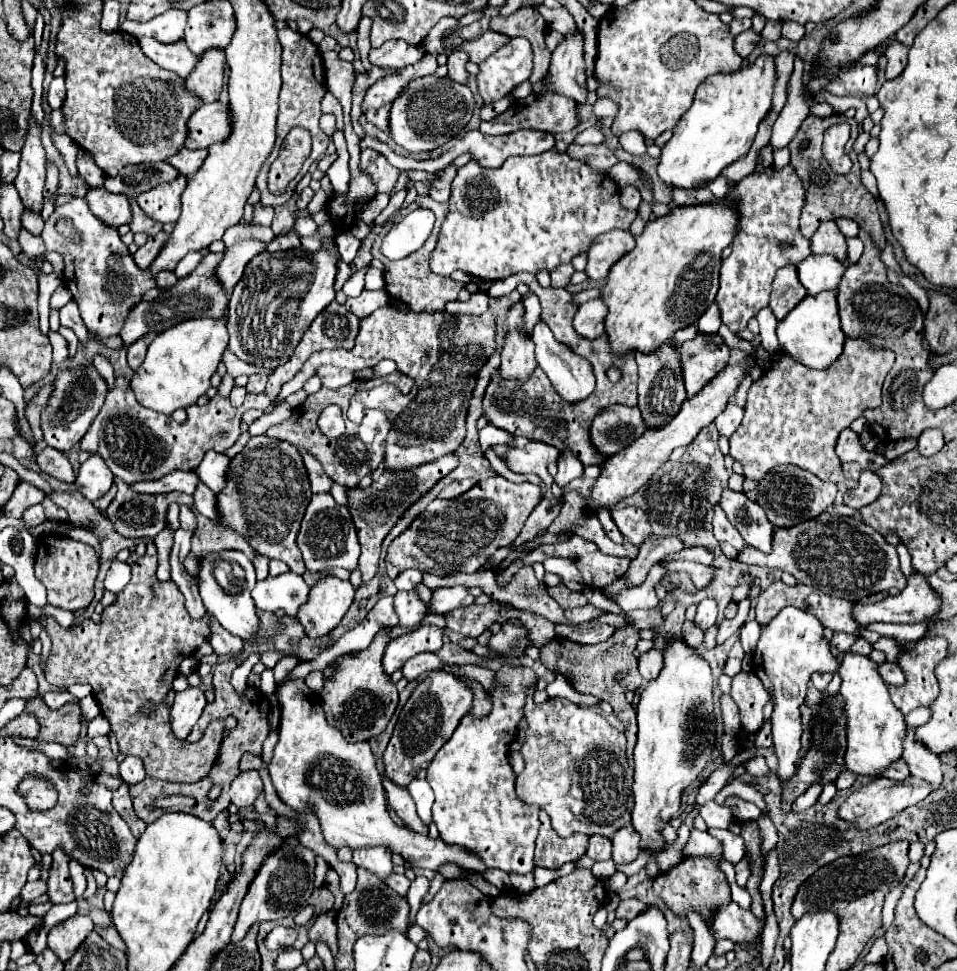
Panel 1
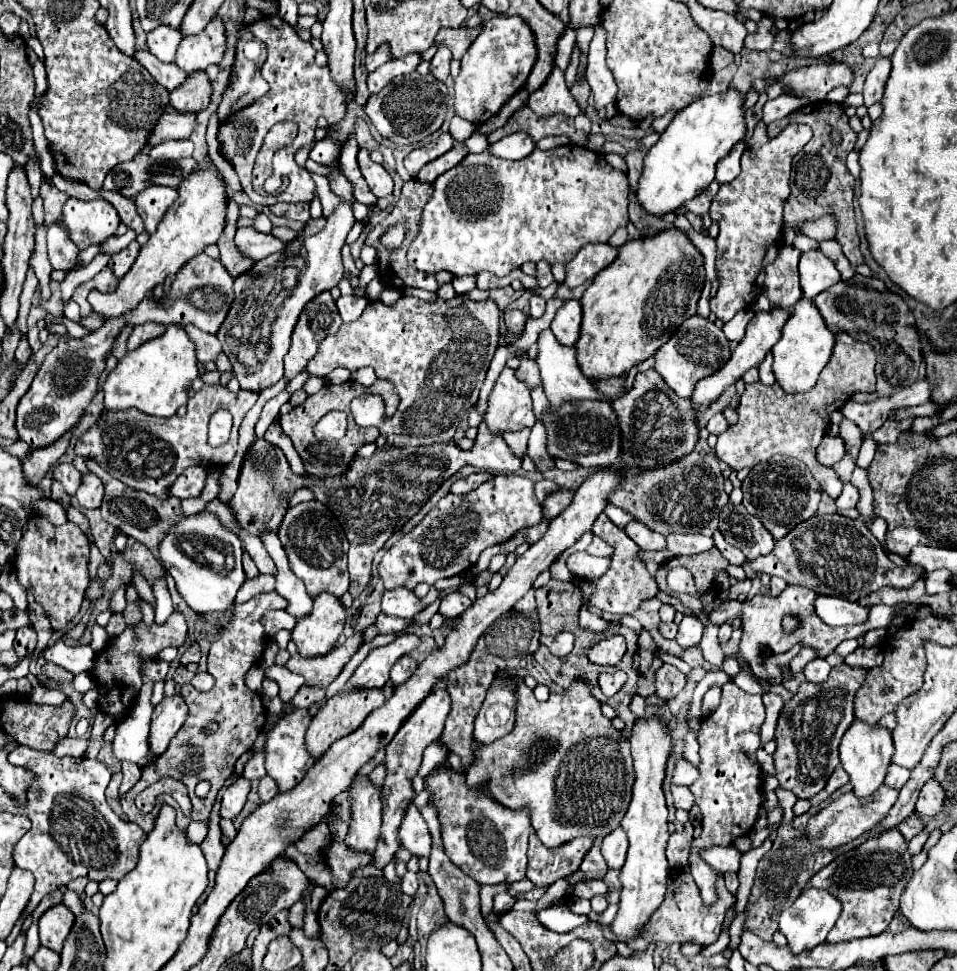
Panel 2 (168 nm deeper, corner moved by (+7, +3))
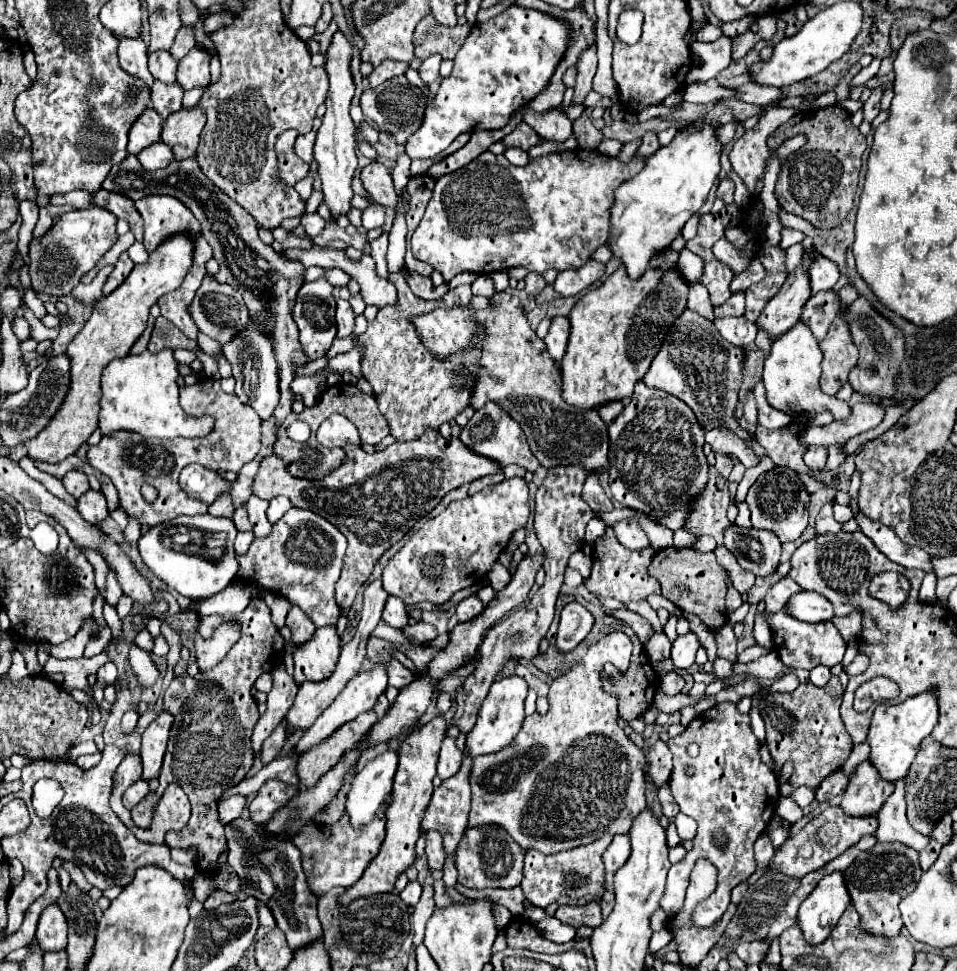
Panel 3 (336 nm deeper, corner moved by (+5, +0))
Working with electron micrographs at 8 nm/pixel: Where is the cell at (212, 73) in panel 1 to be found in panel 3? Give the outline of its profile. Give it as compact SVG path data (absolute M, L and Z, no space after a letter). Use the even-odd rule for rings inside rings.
M183 107L181 111L173 113L163 127L161 141L173 149L175 161L183 161L195 155L201 129L205 127L205 113L201 109L193 111Z

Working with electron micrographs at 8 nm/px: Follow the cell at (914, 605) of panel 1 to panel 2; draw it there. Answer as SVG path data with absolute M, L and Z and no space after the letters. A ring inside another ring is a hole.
M819 596L815 600L817 616L829 626L847 626L847 624L863 624L869 616L869 608L857 602L837 598L837 596Z

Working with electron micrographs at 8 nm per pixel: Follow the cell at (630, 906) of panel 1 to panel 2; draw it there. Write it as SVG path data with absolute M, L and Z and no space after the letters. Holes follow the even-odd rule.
M671 870L669 874L669 880L667 880L667 896L665 900L661 902L661 906L657 908L657 912L651 914L649 922L639 930L639 936L629 944L631 950L637 950L637 948L643 948L643 942L695 942L695 944L713 944L717 938L719 938L719 932L721 932L721 924L723 924L723 918L725 918L725 910L735 902L735 896L725 888L723 884L723 876L719 876L717 880L717 900L715 904L711 906L705 906L701 902L701 896L699 896L699 886L695 884L693 876L683 872L683 870Z

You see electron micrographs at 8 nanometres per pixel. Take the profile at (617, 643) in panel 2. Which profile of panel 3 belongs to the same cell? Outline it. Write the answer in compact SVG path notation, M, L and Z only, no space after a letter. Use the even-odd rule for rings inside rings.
M623 631L609 633L599 643L591 645L575 667L551 683L547 693L549 711L545 715L533 713L527 717L521 735L517 735L505 751L497 751L497 755L477 755L473 759L469 773L471 811L467 827L497 825L507 831L521 849L535 849L547 855L587 845L605 833L629 833L633 819L645 809L645 753L617 725L617 697L601 687L605 663L615 665L619 673L625 675L629 657L631 639Z

